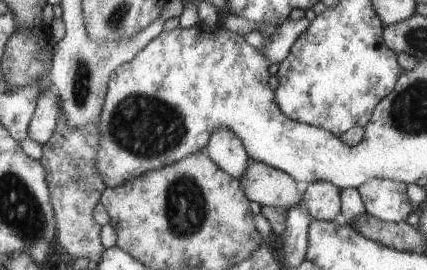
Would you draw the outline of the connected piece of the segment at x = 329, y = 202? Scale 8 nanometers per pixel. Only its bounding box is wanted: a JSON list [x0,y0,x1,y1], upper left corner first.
[303,181,341,222]

